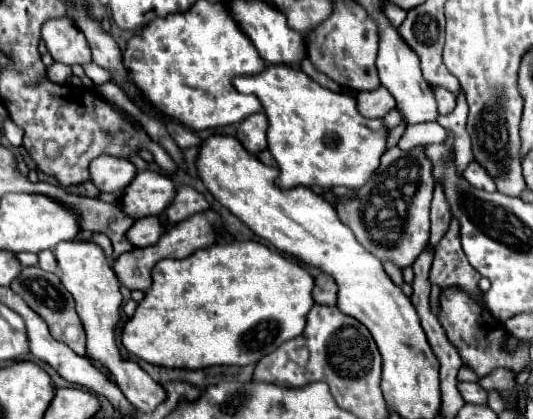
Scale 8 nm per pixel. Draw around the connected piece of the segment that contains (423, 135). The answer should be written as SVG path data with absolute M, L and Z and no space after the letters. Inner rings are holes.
M424 122L424 124L408 126L404 136L400 138L398 146L402 150L408 150L418 144L438 144L444 140L446 140L446 130L438 122Z

